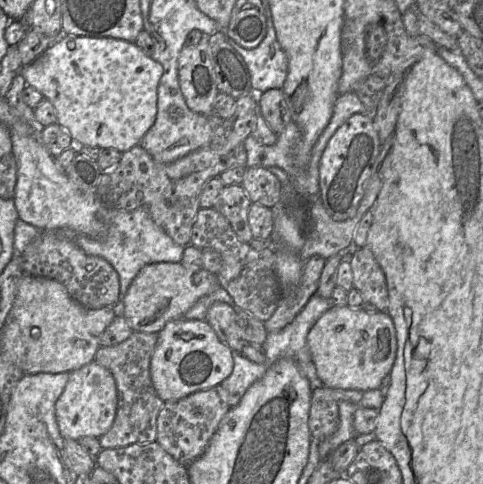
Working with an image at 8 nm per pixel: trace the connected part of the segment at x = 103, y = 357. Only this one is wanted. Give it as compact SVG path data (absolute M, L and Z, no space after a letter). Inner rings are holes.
M133 332L125 341L100 347L96 352L96 362L112 373L117 387L115 420L111 428L98 438L102 448L157 441L158 415L165 403L156 393L150 374L150 362L157 337L158 333Z

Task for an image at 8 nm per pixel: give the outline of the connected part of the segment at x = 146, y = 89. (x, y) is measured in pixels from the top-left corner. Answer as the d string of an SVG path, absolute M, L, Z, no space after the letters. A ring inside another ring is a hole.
M63 34L55 40L45 52L34 62L21 68L26 84L34 87L44 98L48 99L55 108L57 124L63 127L72 137L77 146L90 146L99 148L114 148L124 153L140 144L140 141L149 129L154 125L157 116L158 85L163 75L163 66L152 57L146 55L134 42L115 38L96 38L87 36L75 36Z

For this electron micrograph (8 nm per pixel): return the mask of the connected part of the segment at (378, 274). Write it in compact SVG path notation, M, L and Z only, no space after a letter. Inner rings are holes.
M362 247L352 252L350 266L353 273L353 287L364 301L379 311L388 307L388 290L383 270L372 252Z

